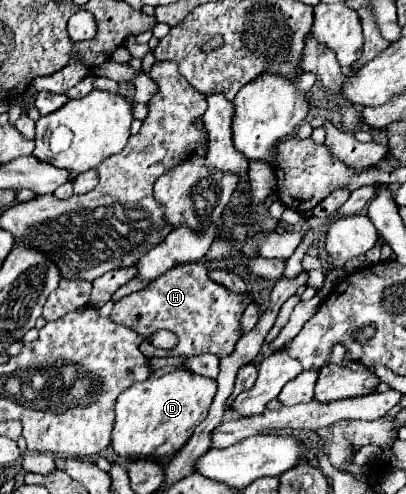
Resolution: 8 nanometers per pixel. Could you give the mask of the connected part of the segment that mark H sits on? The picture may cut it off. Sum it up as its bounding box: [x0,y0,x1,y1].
[113,261,249,359]

